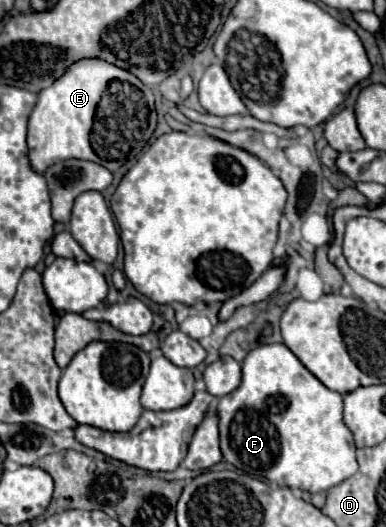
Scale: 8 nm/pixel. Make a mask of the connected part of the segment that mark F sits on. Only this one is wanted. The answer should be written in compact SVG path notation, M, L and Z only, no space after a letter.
M261 345L243 361L241 385L219 399L221 453L237 469L291 489L321 493L357 471L353 433L343 423L343 397L327 389L287 345Z

